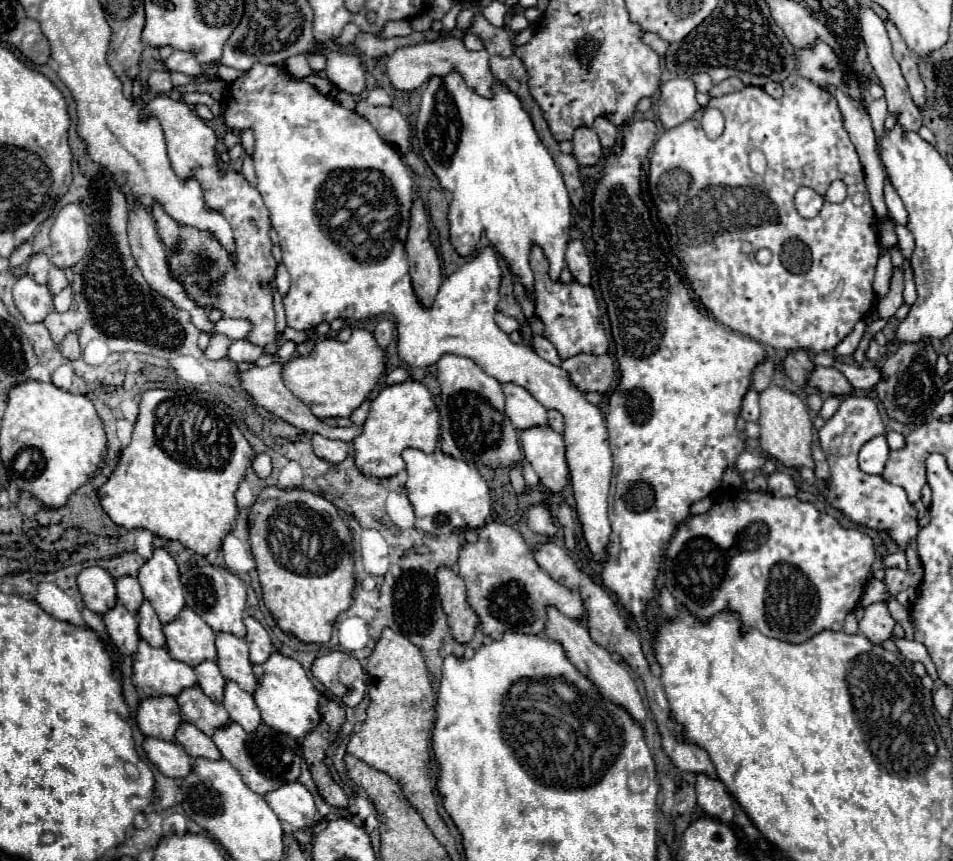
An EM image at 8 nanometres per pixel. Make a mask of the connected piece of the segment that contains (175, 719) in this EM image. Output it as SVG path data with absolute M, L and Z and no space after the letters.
M160 695L160 697L148 697L140 703L136 711L136 721L146 737L172 741L182 717L176 699Z

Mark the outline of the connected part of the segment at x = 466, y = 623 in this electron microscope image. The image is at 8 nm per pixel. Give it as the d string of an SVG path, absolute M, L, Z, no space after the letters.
M448 567L438 569L436 581L438 581L438 597L442 603L442 609L448 617L448 627L450 627L452 639L460 645L470 643L476 633L478 619L476 619L476 613L472 611L472 607L468 607L464 581L458 577L458 573L454 569L448 569Z

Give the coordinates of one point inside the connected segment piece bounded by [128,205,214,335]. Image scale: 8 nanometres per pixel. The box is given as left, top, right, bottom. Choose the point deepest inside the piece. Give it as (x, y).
(151, 256)

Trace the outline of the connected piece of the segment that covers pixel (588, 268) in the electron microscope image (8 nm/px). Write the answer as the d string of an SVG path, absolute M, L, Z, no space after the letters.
M570 241L568 251L566 251L566 261L568 261L568 269L576 283L580 283L580 285L592 283L592 265L590 265L588 253L580 241Z

